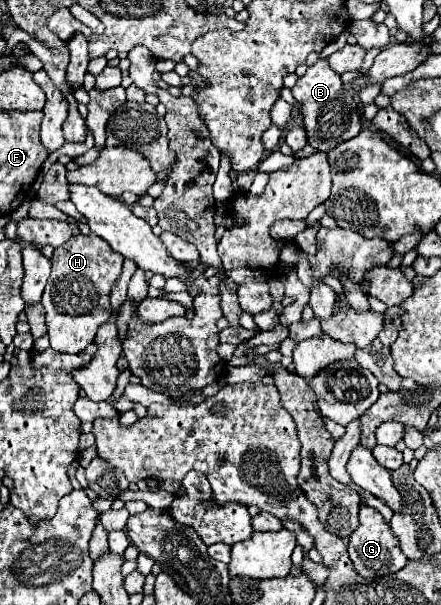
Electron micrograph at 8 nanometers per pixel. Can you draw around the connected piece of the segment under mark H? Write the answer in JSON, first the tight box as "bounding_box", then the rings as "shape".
{"bounding_box":[41,233,123,353],"shape":[[[79,233],[55,249],[51,261],[51,277],[41,299],[47,311],[47,335],[51,339],[51,347],[63,353],[85,351],[95,341],[99,325],[111,315],[109,293],[121,273],[123,257],[95,233]]]}

